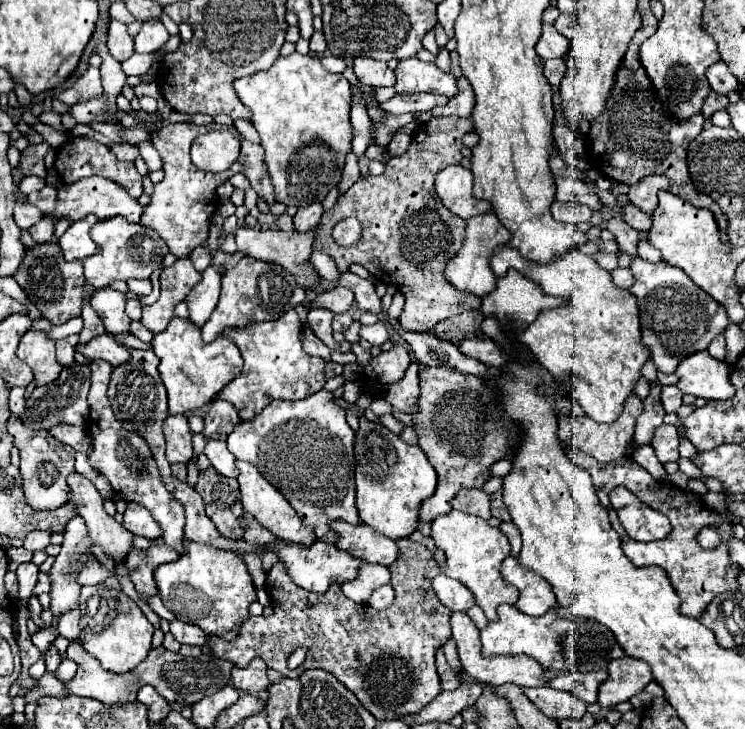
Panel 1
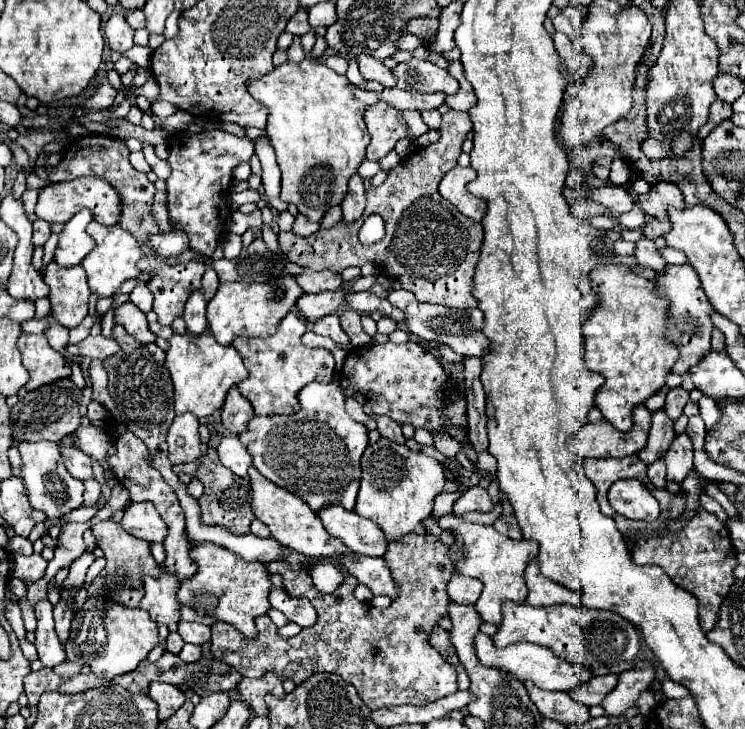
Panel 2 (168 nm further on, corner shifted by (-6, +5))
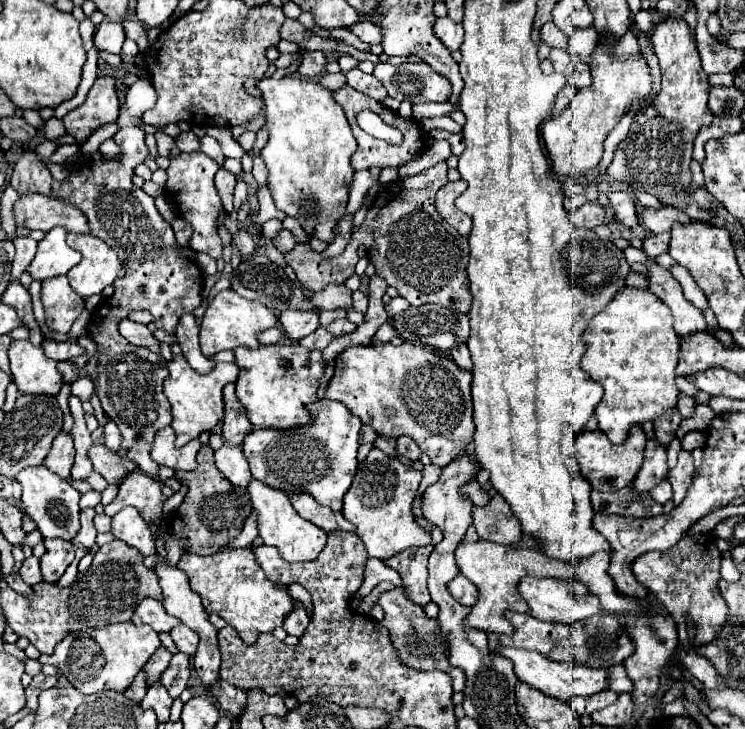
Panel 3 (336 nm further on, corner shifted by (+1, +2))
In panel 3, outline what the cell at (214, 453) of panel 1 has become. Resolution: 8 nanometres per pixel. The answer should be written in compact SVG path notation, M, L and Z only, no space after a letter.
M225 442L219 450L215 450L215 464L223 472L223 476L229 478L235 486L245 488L249 484L251 474L249 474L241 446Z

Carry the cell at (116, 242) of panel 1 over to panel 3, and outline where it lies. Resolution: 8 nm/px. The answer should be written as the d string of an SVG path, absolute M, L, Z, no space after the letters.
M69 234L69 244L83 254L83 260L67 274L71 288L79 296L89 298L93 294L101 294L103 288L123 276L125 268L117 258L117 252L101 238L93 234Z

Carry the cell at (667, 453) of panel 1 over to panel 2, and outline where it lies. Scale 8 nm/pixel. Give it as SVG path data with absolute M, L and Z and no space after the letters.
M686 433L676 435L670 449L664 455L668 467L668 481L682 483L688 471L694 467L694 445Z

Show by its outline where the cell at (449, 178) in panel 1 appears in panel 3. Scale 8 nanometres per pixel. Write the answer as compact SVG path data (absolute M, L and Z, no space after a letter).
M457 180L457 182L447 182L435 198L435 206L437 212L453 226L459 230L459 234L467 236L471 232L471 218L467 214L463 214L457 206L455 206L455 198L467 188L465 180Z

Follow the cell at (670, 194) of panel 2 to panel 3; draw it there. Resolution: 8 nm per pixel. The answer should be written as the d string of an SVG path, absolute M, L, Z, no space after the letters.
M661 206L661 208L643 208L643 214L641 214L641 222L647 230L659 234L659 232L669 232L671 230L671 224L673 222L681 222L681 224L687 224L689 218L677 210L675 206Z

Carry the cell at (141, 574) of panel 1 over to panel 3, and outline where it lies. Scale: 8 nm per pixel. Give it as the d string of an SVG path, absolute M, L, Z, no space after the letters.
M143 598L141 604L135 608L135 614L131 618L135 624L149 624L157 632L169 632L171 628L179 626L181 622L165 612L159 600L155 598Z

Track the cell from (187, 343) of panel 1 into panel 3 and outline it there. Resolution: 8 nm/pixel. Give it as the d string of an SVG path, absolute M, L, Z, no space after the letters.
M183 354L173 356L173 360L167 364L167 368L169 368L169 376L163 382L163 392L171 404L171 414L173 414L171 428L177 434L175 444L183 446L189 440L197 438L201 432L211 430L223 418L223 388L225 388L225 384L237 380L239 368L235 362L229 362L229 364L221 362L211 372L199 374L197 370L191 370L191 366Z

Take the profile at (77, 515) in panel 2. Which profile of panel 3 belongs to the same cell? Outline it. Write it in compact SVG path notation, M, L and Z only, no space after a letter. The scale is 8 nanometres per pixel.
M91 490L91 492L87 492L87 494L81 496L79 508L81 508L81 510L85 510L85 508L95 508L99 502L101 502L101 494L99 494L97 490Z

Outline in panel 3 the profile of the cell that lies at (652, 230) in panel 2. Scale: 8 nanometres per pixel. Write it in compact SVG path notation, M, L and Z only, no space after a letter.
M665 232L665 234L649 234L649 236L643 240L643 252L645 252L649 258L655 258L655 256L667 252L667 248L669 248L669 238L671 238L669 232Z

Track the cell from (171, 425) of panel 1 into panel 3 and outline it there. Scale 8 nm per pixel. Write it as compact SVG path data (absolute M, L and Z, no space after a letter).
M167 426L155 434L155 442L151 448L151 458L159 466L169 466L173 470L193 470L197 468L197 450L199 450L199 438L191 440L189 444L177 448L175 446L175 434L173 428Z

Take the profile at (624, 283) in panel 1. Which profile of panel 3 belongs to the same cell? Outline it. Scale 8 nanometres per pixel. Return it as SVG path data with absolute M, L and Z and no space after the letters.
M629 272L627 274L627 286L637 286L637 288L647 288L647 282L649 282L649 278L647 278L647 274L641 274L641 272Z

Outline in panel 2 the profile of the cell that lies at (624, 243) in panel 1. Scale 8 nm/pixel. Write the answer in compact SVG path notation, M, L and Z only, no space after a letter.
M646 237L636 243L634 257L638 259L638 265L642 265L642 267L650 267L656 273L664 273L666 271L666 261L662 259L658 247L654 245L654 241L648 241Z

